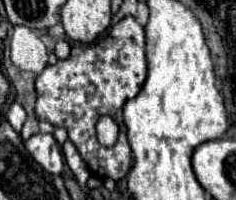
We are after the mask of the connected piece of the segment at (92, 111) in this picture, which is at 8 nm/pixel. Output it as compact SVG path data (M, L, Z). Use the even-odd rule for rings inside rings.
M133 16L123 18L103 38L93 44L71 48L71 56L59 60L55 66L47 66L37 82L37 118L49 120L53 126L63 126L69 132L69 140L79 148L89 170L99 178L121 180L131 170L131 146L127 142L127 128L123 122L123 104L139 94L147 78L145 60L145 28L137 24ZM101 116L113 116L119 126L119 140L113 148L105 148L97 142L95 124Z

